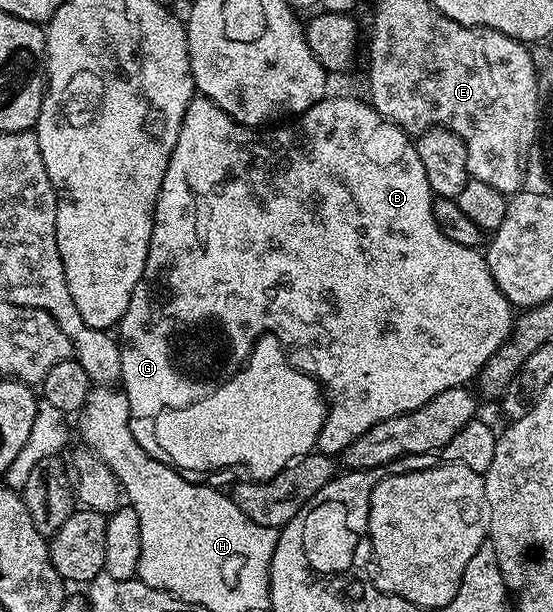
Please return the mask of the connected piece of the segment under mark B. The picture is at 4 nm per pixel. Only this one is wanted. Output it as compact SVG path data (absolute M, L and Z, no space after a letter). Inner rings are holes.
M197 93L192 96L190 105L186 105L186 113L182 117L182 125L178 129L178 145L174 145L170 165L166 165L166 177L162 177L162 189L158 193L158 201L156 202L146 265L144 266L142 277L130 297L130 305L126 305L126 313L120 318L118 335L128 335L128 339L132 339L132 347L140 347L140 335L144 335L144 331L140 331L140 327L156 327L156 323L140 323L140 319L144 319L144 315L156 315L156 319L160 319L160 347L164 347L164 335L168 335L168 327L192 327L192 323L208 323L208 319L216 319L216 323L224 323L224 327L228 327L228 331L240 331L240 327L236 327L236 315L240 315L240 323L244 323L244 315L248 315L248 327L252 327L252 331L258 331L261 335L271 333L280 336L280 344L283 345L285 351L290 353L292 362L297 364L301 371L305 371L306 374L312 376L317 383L322 385L322 390L329 406L328 414L332 417L332 427L328 427L328 435L332 435L332 431L336 431L336 447L339 447L343 452L350 446L348 439L354 442L358 437L362 437L362 433L366 433L366 429L374 429L374 425L378 425L378 421L386 421L390 417L410 413L414 409L426 405L426 401L430 401L438 393L446 393L446 389L471 384L471 379L473 382L479 376L480 370L486 365L486 361L490 361L490 357L494 357L494 353L498 353L501 345L507 343L513 334L514 308L502 293L502 289L498 289L498 285L488 268L487 258L477 248L458 245L458 241L446 237L442 233L442 229L438 229L432 212L433 198L430 185L426 181L426 169L422 169L422 161L418 157L415 142L401 127L394 125L389 119L379 115L372 108L371 102L364 100L363 103L360 99L347 99L344 95L338 96L337 99L325 97L319 99L310 109L306 109L301 115L295 116L295 118L285 122L283 125L272 125L267 129L257 129L234 121L234 117L230 117L225 111L218 109L218 105L214 105L214 101L210 101L206 96ZM222 301L239 301L239 306L248 307L248 311L236 311L236 307L221 305Z

